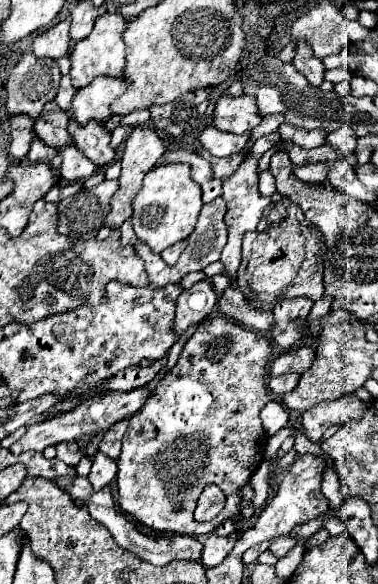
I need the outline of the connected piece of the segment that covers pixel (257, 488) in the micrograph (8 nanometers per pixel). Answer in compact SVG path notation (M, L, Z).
M262 461L262 465L256 469L256 473L250 479L250 487L254 489L254 499L252 499L252 507L258 509L266 503L266 499L270 497L270 465L272 461Z

